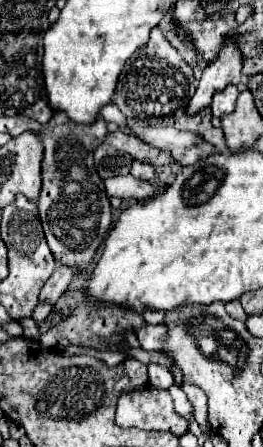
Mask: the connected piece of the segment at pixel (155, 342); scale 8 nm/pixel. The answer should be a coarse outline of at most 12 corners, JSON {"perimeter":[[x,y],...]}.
{"perimeter":[[166,325],[138,327],[136,337],[146,351],[162,351]]}

